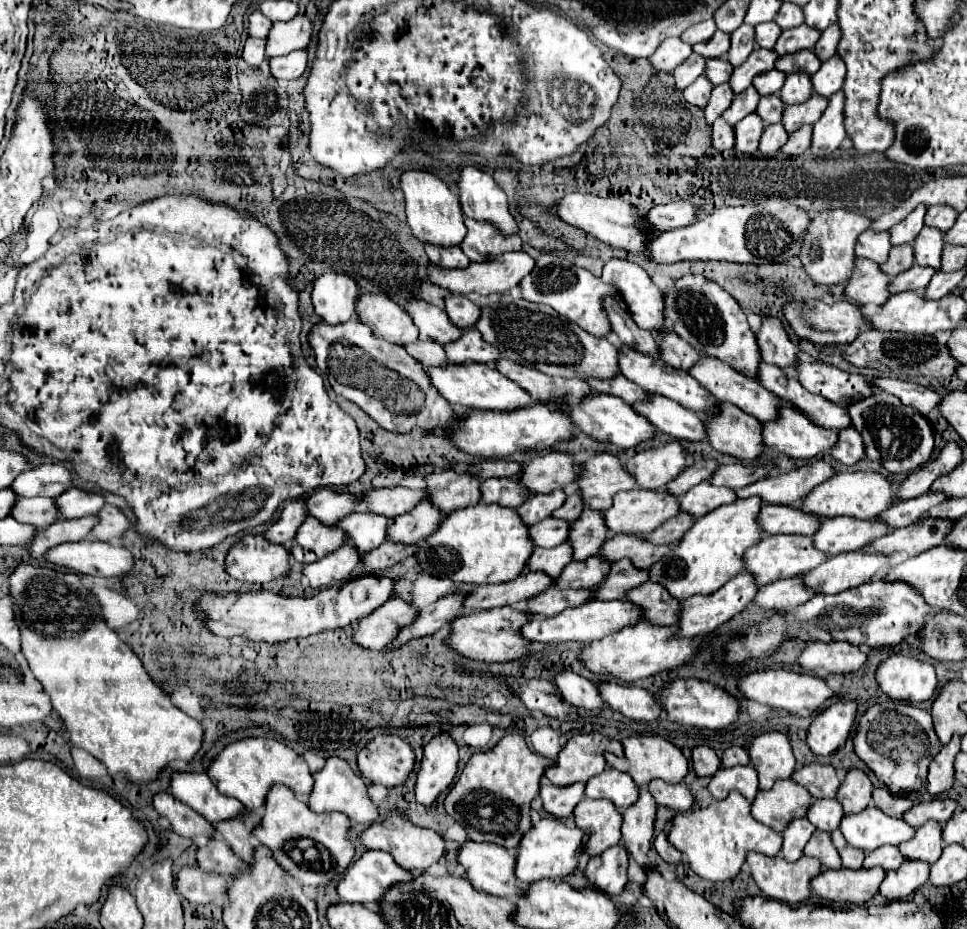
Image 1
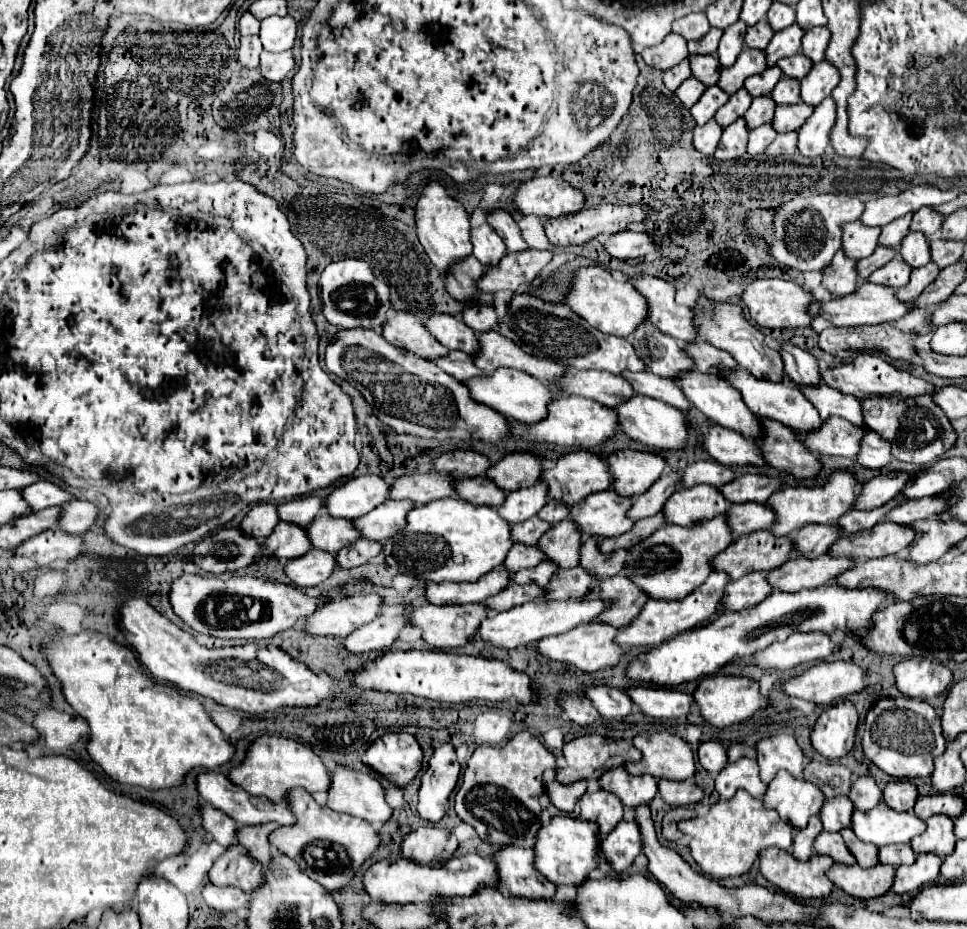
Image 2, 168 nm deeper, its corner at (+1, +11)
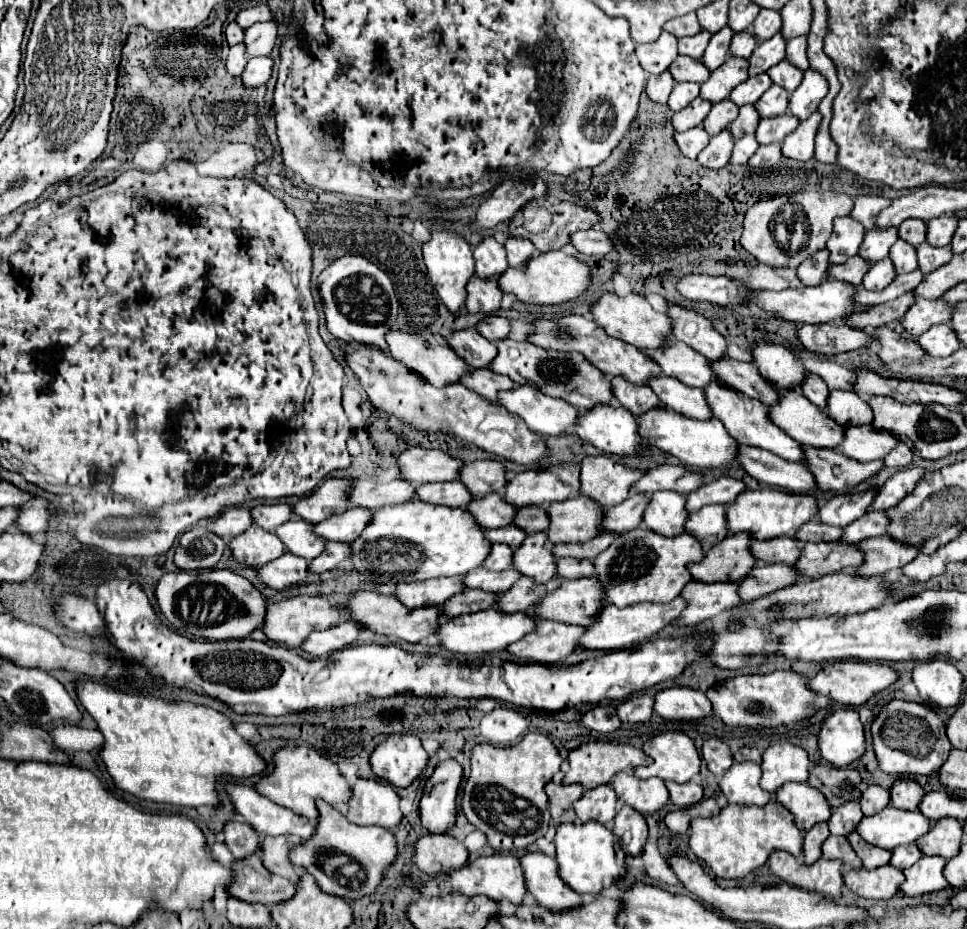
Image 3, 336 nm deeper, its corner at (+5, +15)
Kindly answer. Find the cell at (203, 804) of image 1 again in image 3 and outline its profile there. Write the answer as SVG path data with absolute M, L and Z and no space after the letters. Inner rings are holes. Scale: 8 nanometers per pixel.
M226 782L226 796L234 804L234 810L244 816L244 820L262 836L278 834L296 834L306 840L314 832L314 822L306 820L284 806L274 804L272 800L260 796L254 788Z

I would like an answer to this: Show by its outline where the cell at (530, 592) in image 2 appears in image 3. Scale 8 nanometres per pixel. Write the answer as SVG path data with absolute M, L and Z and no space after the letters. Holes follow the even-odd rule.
M468 588L466 592L460 592L458 596L452 596L450 600L446 600L442 608L444 616L460 616L460 614L470 614L470 612L480 612L486 608L496 606L496 598L498 594L494 592L482 592L478 588Z

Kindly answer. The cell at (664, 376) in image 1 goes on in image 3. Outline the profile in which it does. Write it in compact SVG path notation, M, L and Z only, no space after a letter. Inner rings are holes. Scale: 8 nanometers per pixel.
M712 380L708 386L702 388L706 402L712 410L714 416L718 416L722 420L722 424L726 426L726 430L730 432L730 436L734 440L738 440L738 444L750 444L750 446L758 446L764 450L770 450L778 456L782 456L784 460L792 460L792 462L802 462L804 460L804 452L800 448L800 444L796 440L792 440L790 436L786 436L786 432L782 432L770 418L768 418L768 406L726 386L720 384L718 380Z

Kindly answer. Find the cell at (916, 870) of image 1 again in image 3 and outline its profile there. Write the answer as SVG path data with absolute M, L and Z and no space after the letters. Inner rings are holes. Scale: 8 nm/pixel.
M922 856L914 866L904 870L906 880L900 884L900 892L906 896L918 896L946 888L948 882L942 876L944 864L946 860L942 856Z

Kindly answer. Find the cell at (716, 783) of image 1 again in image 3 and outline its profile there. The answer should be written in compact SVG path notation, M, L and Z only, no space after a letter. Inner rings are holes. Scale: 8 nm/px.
M734 762L720 780L720 790L730 804L756 804L770 802L772 794L758 786L760 764L756 762Z

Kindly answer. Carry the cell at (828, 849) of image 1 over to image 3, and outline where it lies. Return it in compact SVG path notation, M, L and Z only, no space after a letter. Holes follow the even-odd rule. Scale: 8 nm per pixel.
M828 836L822 844L822 856L824 858L838 858L842 860L846 866L852 866L852 868L860 868L862 862L860 858L856 856L856 852L850 848L846 836Z

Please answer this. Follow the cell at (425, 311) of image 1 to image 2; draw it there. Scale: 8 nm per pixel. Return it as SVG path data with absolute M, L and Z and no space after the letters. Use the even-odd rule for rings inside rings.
M450 314L432 316L426 322L426 328L438 338L438 342L442 342L450 350L462 350L468 356L474 356L474 352L478 352L478 334Z

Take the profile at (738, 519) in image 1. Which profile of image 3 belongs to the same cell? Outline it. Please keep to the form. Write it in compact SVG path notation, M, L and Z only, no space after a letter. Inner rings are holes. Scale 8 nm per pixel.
M640 526L640 528L624 532L606 552L602 552L602 556L598 556L594 560L594 564L596 564L598 578L602 580L602 584L606 588L606 600L618 608L624 608L624 606L638 604L638 602L670 602L670 600L674 600L682 592L682 588L692 580L692 574L688 572L688 564L698 562L704 556L706 556L704 544L692 534L680 534L680 536L668 538L658 532L652 532L646 526Z

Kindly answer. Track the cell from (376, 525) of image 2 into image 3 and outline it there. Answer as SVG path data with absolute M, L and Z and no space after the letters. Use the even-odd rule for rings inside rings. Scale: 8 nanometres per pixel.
M348 508L344 514L334 514L320 524L316 524L314 532L318 536L326 536L326 540L338 540L338 542L354 542L366 526L372 522L372 510L368 508Z

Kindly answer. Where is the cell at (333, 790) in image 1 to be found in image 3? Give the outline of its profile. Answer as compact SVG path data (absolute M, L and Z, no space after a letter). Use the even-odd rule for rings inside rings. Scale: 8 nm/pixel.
M358 778L350 790L346 818L354 824L376 824L390 830L402 820L398 800L390 784L376 778Z

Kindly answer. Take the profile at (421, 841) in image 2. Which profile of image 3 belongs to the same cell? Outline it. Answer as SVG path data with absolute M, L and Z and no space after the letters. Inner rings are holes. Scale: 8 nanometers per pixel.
M424 834L414 844L414 860L426 874L450 872L468 862L468 850L450 834Z

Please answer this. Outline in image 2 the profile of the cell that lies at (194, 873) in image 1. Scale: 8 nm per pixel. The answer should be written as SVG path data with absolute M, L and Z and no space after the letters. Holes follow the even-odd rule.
M204 886L202 896L206 904L220 912L236 912L236 910L248 910L250 894L242 892L240 888L218 888L218 886Z

